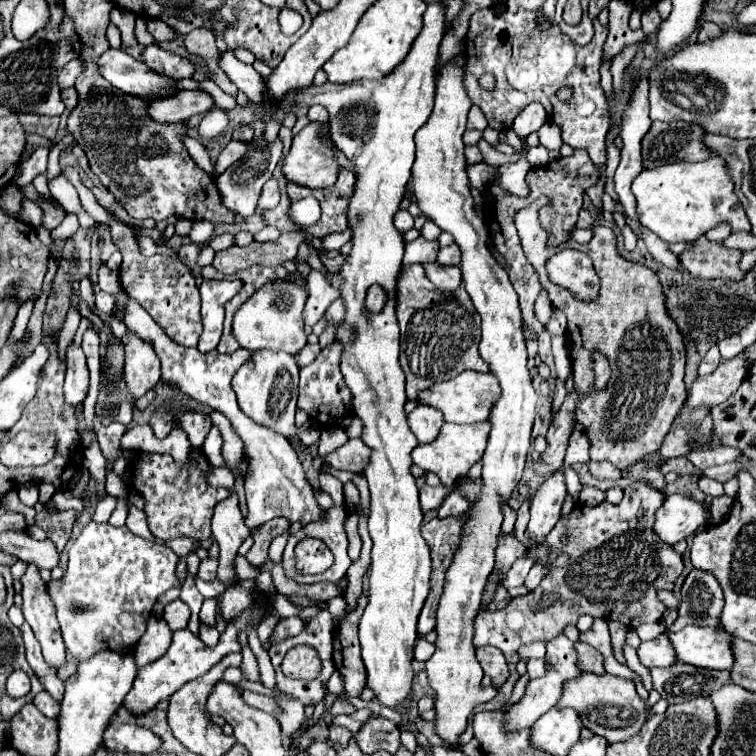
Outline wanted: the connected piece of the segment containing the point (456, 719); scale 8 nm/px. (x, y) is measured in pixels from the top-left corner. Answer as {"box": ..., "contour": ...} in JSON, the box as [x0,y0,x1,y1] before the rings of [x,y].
{"box":[412,55,538,749],"contour":[[[464,55],[454,57],[452,61],[448,61],[442,69],[440,69],[440,77],[438,77],[438,85],[436,85],[436,103],[434,103],[434,111],[428,119],[428,123],[416,133],[416,161],[412,167],[412,189],[414,195],[418,199],[418,207],[432,217],[432,221],[442,229],[454,235],[456,245],[460,245],[462,251],[462,279],[466,285],[466,291],[478,311],[478,315],[482,317],[482,341],[480,341],[480,357],[488,363],[492,375],[498,379],[500,383],[500,397],[496,401],[496,405],[492,407],[492,413],[488,417],[488,421],[492,423],[490,435],[488,435],[488,447],[484,451],[482,463],[482,491],[480,497],[476,499],[476,503],[472,505],[472,511],[462,527],[460,533],[460,545],[454,553],[454,559],[446,571],[444,577],[444,593],[440,597],[438,609],[436,609],[436,651],[434,655],[426,661],[426,673],[428,673],[428,685],[434,691],[434,711],[436,711],[436,719],[434,719],[434,733],[450,747],[456,749],[460,747],[460,735],[466,731],[468,725],[468,717],[470,713],[490,701],[496,695],[496,689],[484,689],[482,683],[482,667],[474,655],[474,645],[472,645],[472,635],[474,635],[474,619],[480,611],[480,597],[486,585],[488,575],[494,571],[494,551],[498,545],[498,533],[500,533],[500,525],[502,525],[502,505],[508,503],[512,491],[516,489],[520,477],[522,477],[522,469],[526,463],[526,455],[530,451],[530,439],[532,439],[532,425],[534,425],[534,417],[536,417],[536,401],[538,395],[532,387],[530,375],[528,375],[528,367],[526,367],[526,343],[524,343],[524,331],[522,331],[522,317],[520,317],[520,309],[518,309],[518,301],[516,301],[516,293],[512,289],[512,283],[508,279],[508,273],[504,273],[504,269],[500,269],[500,265],[496,263],[494,255],[488,251],[486,239],[488,239],[488,227],[484,223],[484,219],[480,219],[474,211],[474,201],[470,195],[470,181],[466,175],[466,159],[464,159],[464,143],[462,143],[462,135],[466,131],[466,117],[468,111],[472,107],[472,101],[464,89]]]}

